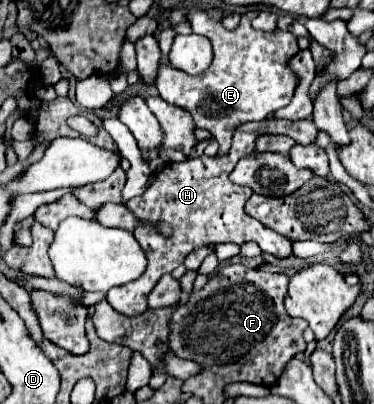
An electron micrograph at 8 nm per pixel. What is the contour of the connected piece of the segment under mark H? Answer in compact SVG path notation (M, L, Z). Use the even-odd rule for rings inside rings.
M238 131L228 155L222 157L200 155L196 159L186 159L182 163L170 163L154 175L152 185L146 189L142 197L134 197L128 201L128 209L134 215L138 215L138 219L148 221L148 225L142 225L134 231L136 241L140 243L140 247L144 247L144 253L148 257L148 267L142 279L136 279L126 287L116 287L106 295L106 301L114 311L118 311L124 317L142 315L148 309L148 295L156 287L160 277L164 273L172 273L178 265L184 263L186 255L204 245L212 243L242 245L246 241L254 241L260 245L264 253L270 253L278 259L286 259L292 255L288 239L282 239L282 235L278 235L276 231L268 231L268 227L246 215L244 203L252 195L250 187L234 185L228 179L236 163L244 157L250 157L256 151L254 143L260 135L262 131ZM156 221L170 223L174 227L174 235L170 239L162 239L158 231L154 231Z

